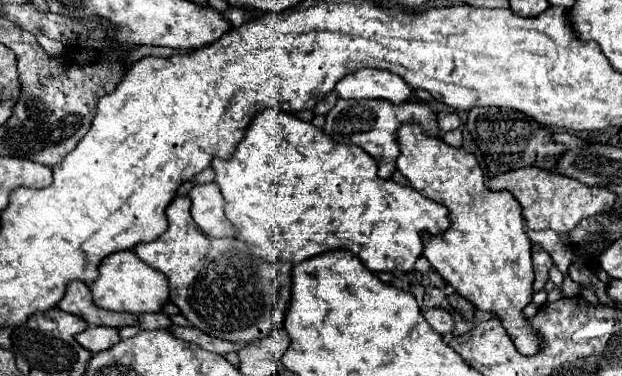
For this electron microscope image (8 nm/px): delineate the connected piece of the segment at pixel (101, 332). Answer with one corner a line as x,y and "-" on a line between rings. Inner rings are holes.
88,327
80,335
76,335
76,341
88,351
98,353
114,347
120,341
120,337
118,337
118,329
114,327

